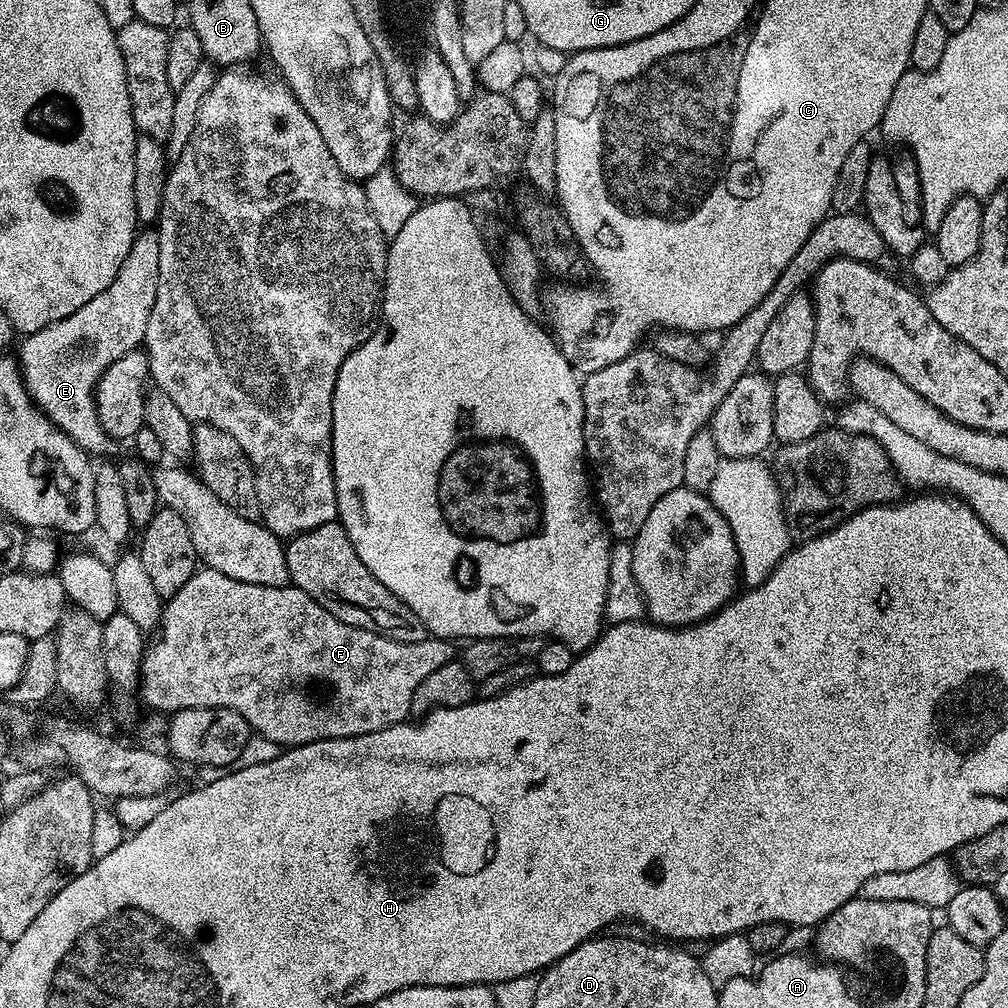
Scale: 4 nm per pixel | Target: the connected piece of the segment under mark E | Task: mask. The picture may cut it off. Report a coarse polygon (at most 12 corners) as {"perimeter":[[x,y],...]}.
{"perimeter":[[159,231],[82,310],[21,339],[32,403],[82,451],[114,447],[96,383],[143,345]]}

